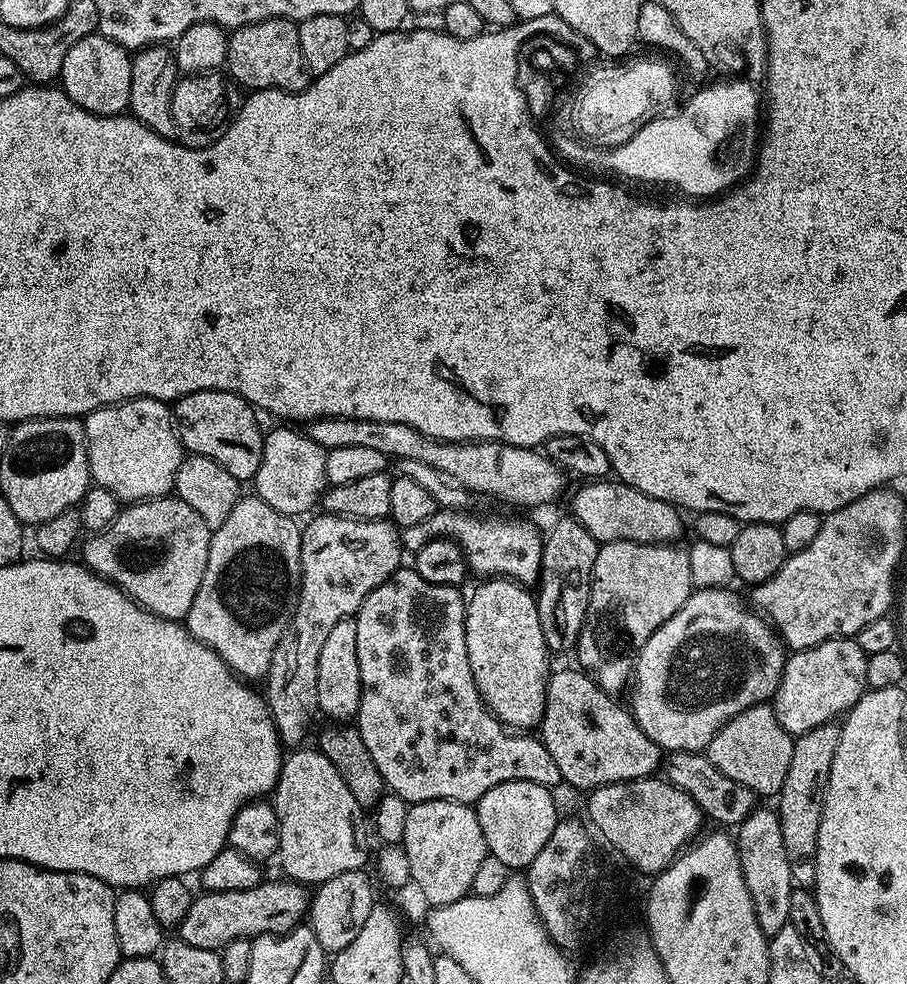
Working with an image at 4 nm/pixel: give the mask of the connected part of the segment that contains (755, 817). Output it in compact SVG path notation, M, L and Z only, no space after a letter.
M757 806L735 829L734 839L738 858L742 862L742 878L746 878L746 890L750 890L750 898L754 902L754 914L758 914L758 924L762 926L764 935L771 938L774 934L778 934L778 930L782 930L782 926L789 924L790 894L794 887L790 874L790 858L786 854L786 845L782 842L782 826L779 815L773 809L771 812L764 806Z

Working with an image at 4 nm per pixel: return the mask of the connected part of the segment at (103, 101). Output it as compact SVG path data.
M93 34L70 46L70 54L66 54L66 62L62 62L58 84L75 104L87 112L95 116L118 116L128 108L130 102L131 69L129 49L115 44L110 38Z

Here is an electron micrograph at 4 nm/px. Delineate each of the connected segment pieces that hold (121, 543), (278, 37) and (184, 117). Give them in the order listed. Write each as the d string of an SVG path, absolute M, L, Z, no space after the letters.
M175 495L157 496L155 500L142 500L139 502L129 503L127 506L121 507L118 518L114 518L114 522L110 522L110 526L106 526L106 530L91 533L83 541L84 557L82 563L94 574L98 574L103 580L109 580L111 584L122 589L131 600L144 607L145 612L153 612L167 620L177 622L183 621L187 617L190 606L194 602L194 594L198 594L198 586L202 586L202 574L206 574L206 562L210 554L210 542L212 541L213 529L206 526L206 522L202 522L202 518L198 518L198 514L194 514L194 510L190 510L190 506L186 506L186 502L176 499Z
M274 18L235 29L228 38L226 72L244 90L280 88L284 92L301 92L308 87L310 73L304 67L302 46L298 46L297 21Z
M219 71L203 74L184 74L177 79L172 91L172 113L174 114L179 139L184 145L188 148L205 148L214 142L218 142L218 138L222 138L226 134L226 130L232 124L233 116L238 111L238 96L236 100L235 91L237 92L237 89L230 83L229 77Z

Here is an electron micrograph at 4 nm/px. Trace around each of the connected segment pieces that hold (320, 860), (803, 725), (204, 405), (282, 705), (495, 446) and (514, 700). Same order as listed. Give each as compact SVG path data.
M300 746L292 752L283 757L282 763L280 765L280 777L276 780L276 787L274 789L274 807L276 810L276 817L278 818L278 826L280 827L280 847L278 849L278 861L284 867L283 875L287 877L289 881L302 884L305 886L319 886L325 884L330 878L334 878L338 874L346 874L347 872L358 872L365 867L364 863L369 863L370 852L368 856L368 840L364 837L364 824L366 828L366 816L363 816L362 807L359 802L357 802L350 792L348 786L342 780L341 774L335 768L334 763L330 762L323 753L317 750L315 747L308 748L309 746Z
M855 638L823 640L813 648L793 651L785 659L784 673L771 701L780 725L795 738L806 734L806 730L814 730L814 726L831 724L843 717L863 698L868 688L868 658Z
M202 390L175 401L171 405L172 418L180 443L193 456L214 458L218 466L223 466L241 482L251 481L262 462L262 446L265 433L260 432L256 421L257 409L247 404L238 394Z
M331 514L313 515L307 525L303 525L300 533L300 545L302 546L302 574L300 575L300 597L296 603L296 609L292 611L292 621L288 623L288 629L284 631L284 637L280 639L280 646L274 650L274 658L268 667L266 683L268 683L268 692L266 691L266 703L268 712L272 716L272 722L276 727L276 735L280 737L280 743L284 746L300 746L305 743L304 735L308 732L308 727L312 724L312 719L318 716L318 654L322 654L322 645L330 635L330 629L338 622L355 617L356 611L362 606L362 602L376 589L386 582L396 573L397 568L401 567L402 545L400 542L400 532L391 519L382 520L355 520L353 516L334 516Z
M319 416L316 420L309 420L306 435L325 450L338 446L367 446L378 450L378 454L387 456L392 462L402 458L426 462L426 466L434 466L434 470L450 474L450 478L468 489L469 493L482 492L508 504L521 504L524 508L548 504L564 492L564 469L536 448L503 444L497 440L469 440L466 444L451 444L430 438L414 426L406 426L402 422L378 422L353 416Z
M488 578L473 590L472 596L467 597L466 607L464 609L464 621L466 622L466 654L470 658L470 674L472 681L478 686L478 694L484 701L488 711L496 715L504 725L512 730L532 730L537 727L544 713L544 699L546 698L546 690L548 689L548 678L550 675L550 667L548 668L548 659L550 653L546 646L546 638L542 634L542 626L540 625L540 615L538 614L538 606L536 605L535 595L525 585L517 584L515 580L507 578Z

